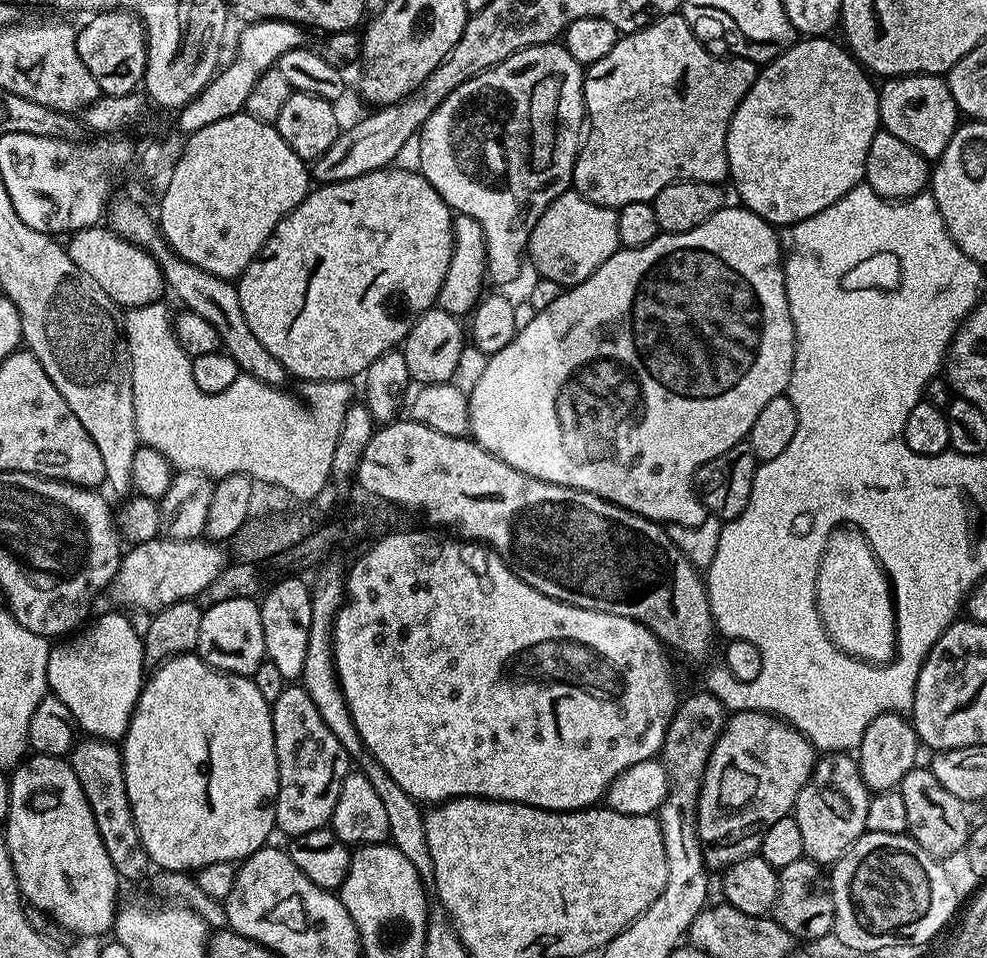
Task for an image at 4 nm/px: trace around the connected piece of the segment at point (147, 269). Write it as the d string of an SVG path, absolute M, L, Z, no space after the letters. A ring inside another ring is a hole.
M108 226L83 228L67 237L66 247L74 266L86 274L86 278L94 278L106 294L121 309L141 308L147 304L155 304L165 295L164 275L156 259L144 248L123 240Z

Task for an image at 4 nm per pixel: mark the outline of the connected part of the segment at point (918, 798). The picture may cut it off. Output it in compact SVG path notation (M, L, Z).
M917 766L912 768L906 778L902 778L898 791L906 801L907 835L922 846L931 856L945 858L955 852L963 853L967 846L970 823L965 801L954 798L950 790L942 790L938 778L934 778L931 767Z

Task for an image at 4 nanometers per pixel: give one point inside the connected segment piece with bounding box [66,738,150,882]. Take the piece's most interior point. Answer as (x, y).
(98, 764)

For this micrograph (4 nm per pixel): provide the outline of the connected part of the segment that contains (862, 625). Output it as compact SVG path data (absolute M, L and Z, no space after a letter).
M841 526L836 528L830 534L830 538L824 547L824 553L818 566L816 575L816 609L820 615L820 621L824 623L824 628L828 632L829 638L836 644L837 648L856 657L857 660L866 660L870 664L886 664L896 654L896 606L892 603L892 585L888 582L888 574L884 567L880 565L879 558L872 553L872 547L868 545L868 539L861 532L856 531L851 526Z

